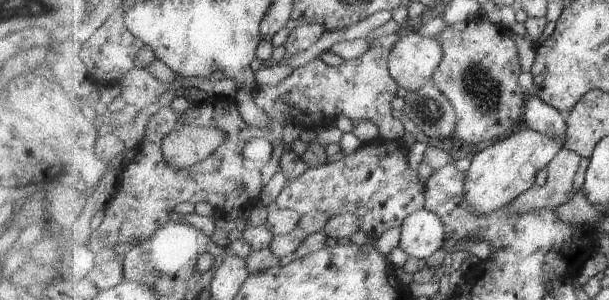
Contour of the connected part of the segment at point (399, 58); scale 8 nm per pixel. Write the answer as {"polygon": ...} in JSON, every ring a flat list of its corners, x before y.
{"polygon":[[416,31,402,36,390,53,389,71,408,92,434,82,433,76,444,58,444,47,433,36,425,38]]}

